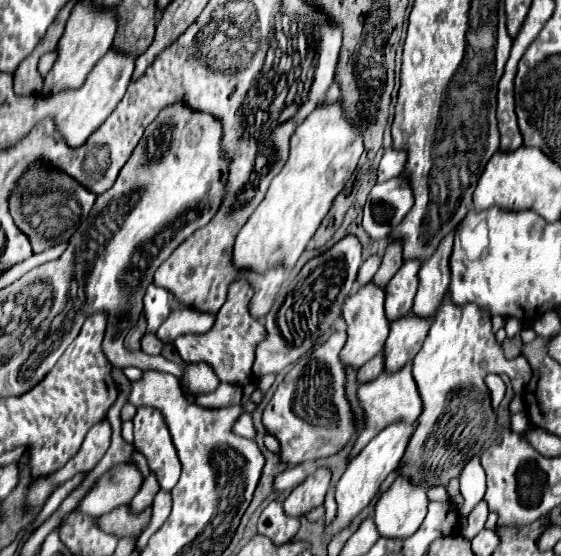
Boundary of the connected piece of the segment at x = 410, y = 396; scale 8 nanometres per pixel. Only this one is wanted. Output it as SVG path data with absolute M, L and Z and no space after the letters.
M406 363L400 371L396 373L382 373L380 377L376 377L376 381L370 381L368 385L360 385L358 389L358 401L360 401L360 407L364 411L364 421L358 429L358 437L348 453L348 461L352 457L356 457L356 453L360 453L368 441L372 437L376 437L386 425L390 425L392 421L406 421L406 423L414 423L418 419L418 415L422 413L422 401L420 401L420 395L418 395L418 389L416 389L416 383L412 379L412 373L410 373L410 363Z

